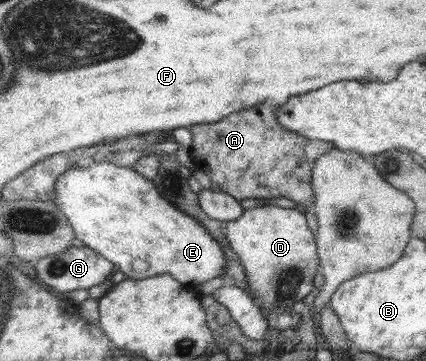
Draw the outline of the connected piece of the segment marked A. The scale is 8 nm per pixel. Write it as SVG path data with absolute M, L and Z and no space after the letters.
M257 104L232 112L216 123L194 124L188 129L193 134L190 148L192 161L203 170L213 184L218 184L238 201L245 198L289 198L312 210L315 202L311 185L312 168L318 156L329 152L334 144L311 140L291 132L277 120L275 107Z

